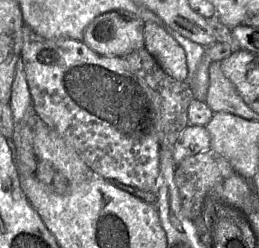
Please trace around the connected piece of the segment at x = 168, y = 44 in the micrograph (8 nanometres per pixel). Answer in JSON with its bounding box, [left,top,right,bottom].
[144,23,188,82]

